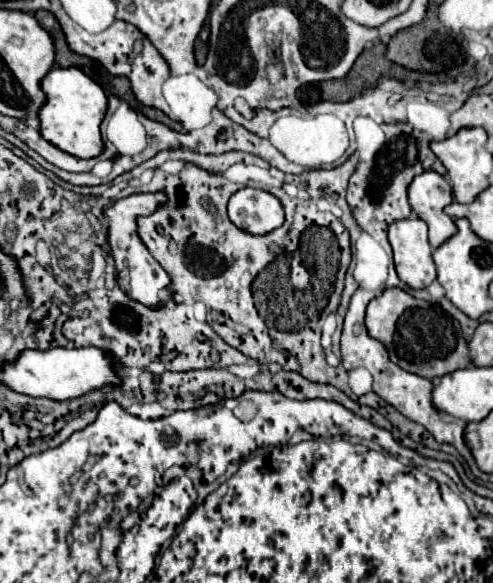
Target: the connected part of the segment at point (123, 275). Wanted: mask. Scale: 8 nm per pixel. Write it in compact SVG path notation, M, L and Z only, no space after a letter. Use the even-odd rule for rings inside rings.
M133 194L127 198L121 198L107 208L103 208L103 216L107 218L107 242L111 248L111 256L115 260L117 268L117 284L119 288L133 300L157 308L159 304L159 290L165 288L171 280L167 272L161 268L161 264L151 256L151 252L141 244L141 238L137 236L137 218L143 214L151 214L159 204L165 202L165 194Z

